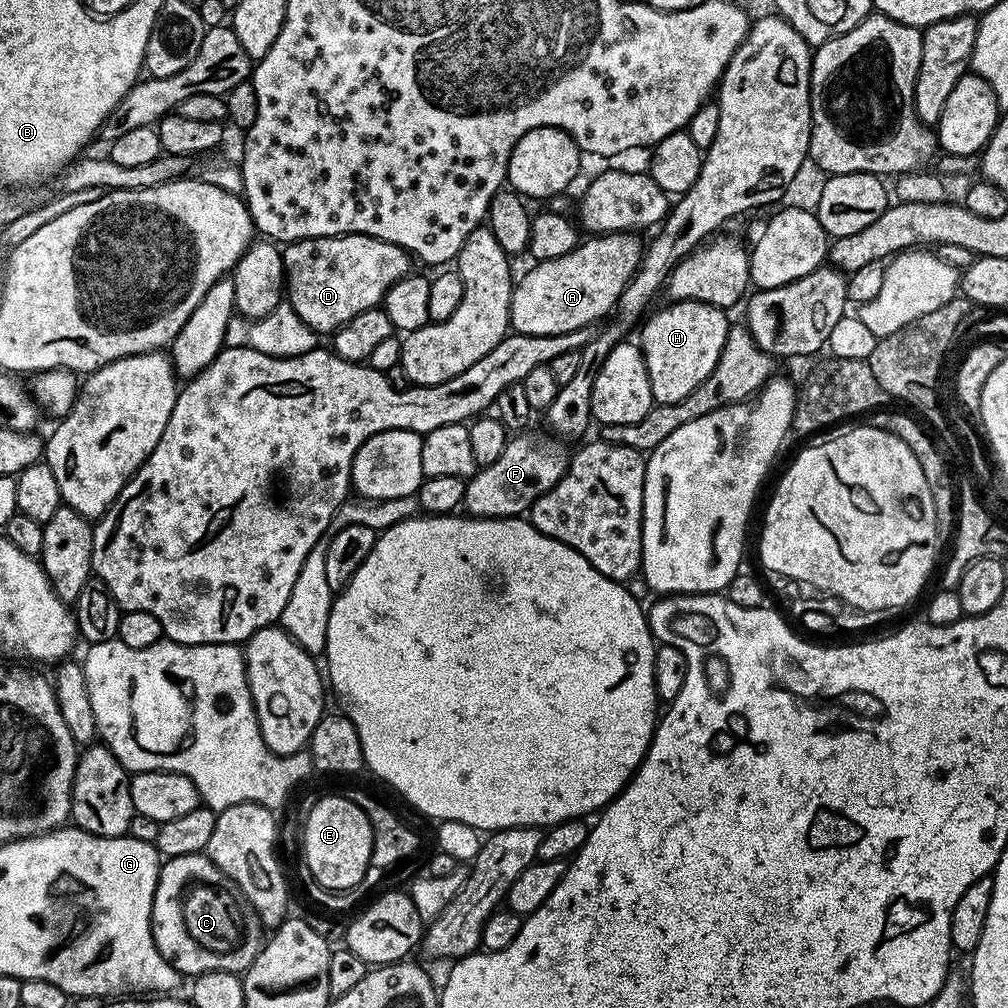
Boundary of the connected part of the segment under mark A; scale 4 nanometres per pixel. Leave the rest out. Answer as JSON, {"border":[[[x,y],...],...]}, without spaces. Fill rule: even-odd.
{"border":[[[630,232],[596,234],[588,238],[585,244],[584,241],[577,243],[576,248],[570,250],[570,254],[562,254],[562,258],[533,263],[533,268],[521,280],[519,277],[515,281],[511,327],[522,334],[566,334],[570,330],[595,325],[595,320],[603,321],[615,309],[622,290],[626,290],[640,265],[642,240],[640,244],[638,237],[639,235]]]}

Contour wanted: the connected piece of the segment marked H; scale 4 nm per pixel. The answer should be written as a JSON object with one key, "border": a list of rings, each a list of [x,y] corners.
{"border":[[[677,300],[665,305],[643,321],[638,337],[640,353],[644,356],[650,378],[652,398],[657,404],[678,402],[678,398],[686,398],[694,386],[706,382],[722,354],[730,327],[730,321],[724,317],[727,316],[725,309],[716,308],[713,304]]]}

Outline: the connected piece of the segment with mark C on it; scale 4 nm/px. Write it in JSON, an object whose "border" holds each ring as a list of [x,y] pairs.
{"border":[[[204,854],[163,861],[152,899],[152,937],[164,961],[176,967],[181,977],[195,978],[208,971],[243,974],[260,953],[259,916],[252,914],[247,920],[235,895],[232,897],[224,888],[217,892],[212,888],[196,888],[192,881],[220,879],[218,866]]]}

